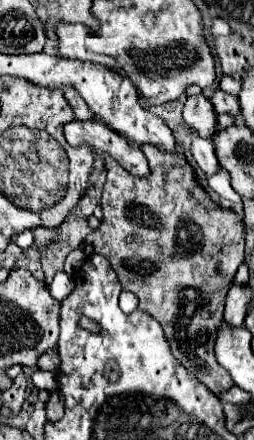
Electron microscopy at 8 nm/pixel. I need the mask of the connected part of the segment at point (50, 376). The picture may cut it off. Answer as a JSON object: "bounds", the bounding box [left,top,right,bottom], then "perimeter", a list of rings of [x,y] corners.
{"bounds":[33,370,57,392],"perimeter":[[[37,370],[33,376],[33,384],[41,390],[47,390],[47,392],[57,392],[57,378],[55,378],[55,372],[45,372],[45,370]]]}

